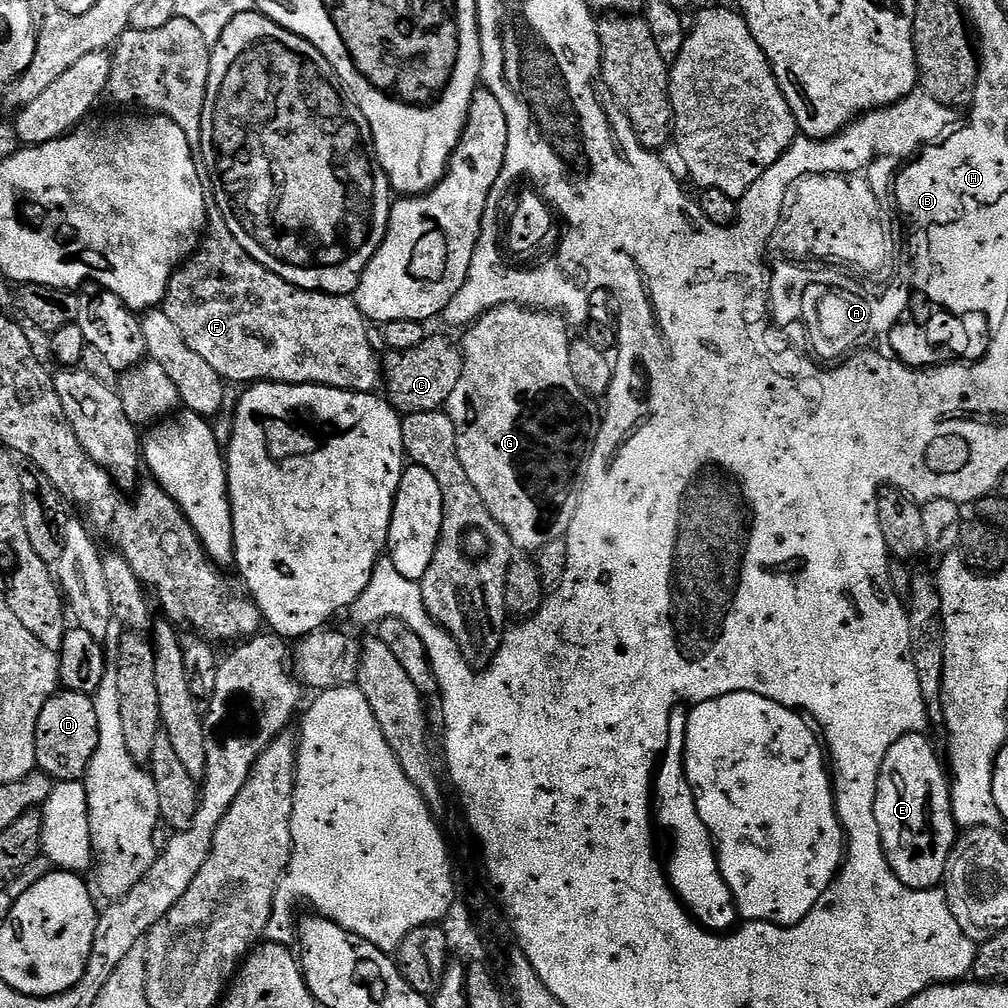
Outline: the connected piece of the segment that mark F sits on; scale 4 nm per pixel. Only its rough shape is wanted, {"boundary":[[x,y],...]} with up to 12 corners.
{"boundary":[[225,244],[162,311],[229,385],[381,387],[355,307],[303,308]]}

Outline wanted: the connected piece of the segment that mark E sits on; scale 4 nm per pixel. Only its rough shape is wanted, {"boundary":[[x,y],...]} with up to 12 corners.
{"boundary":[[926,743],[882,760],[874,802],[888,868],[939,886],[958,835]]}

